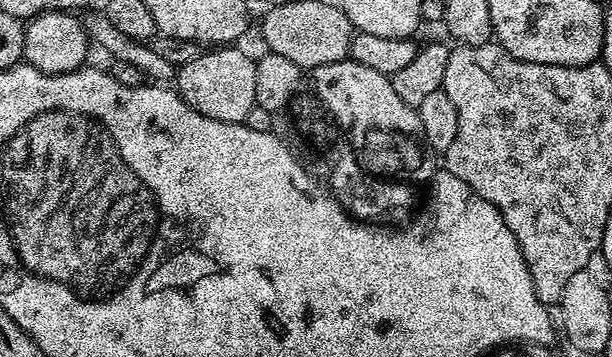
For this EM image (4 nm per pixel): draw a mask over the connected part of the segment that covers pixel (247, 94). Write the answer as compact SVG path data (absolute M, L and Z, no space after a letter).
M214 47L203 51L192 63L176 69L176 92L200 115L227 121L233 125L245 122L248 111L256 103L256 61L238 47Z

